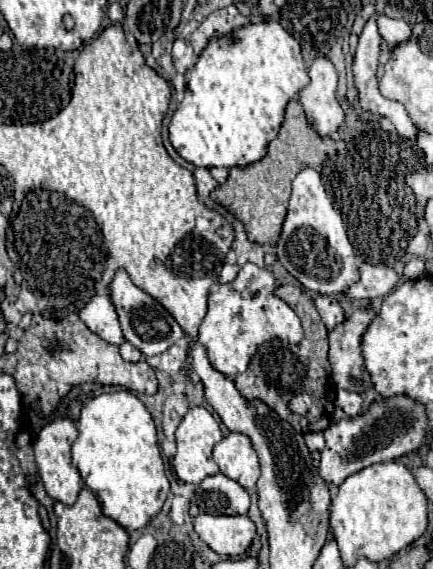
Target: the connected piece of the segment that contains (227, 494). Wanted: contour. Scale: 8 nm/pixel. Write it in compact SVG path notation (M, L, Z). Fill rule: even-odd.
M223 473L201 481L195 503L203 513L211 515L245 515L249 509L249 493Z

